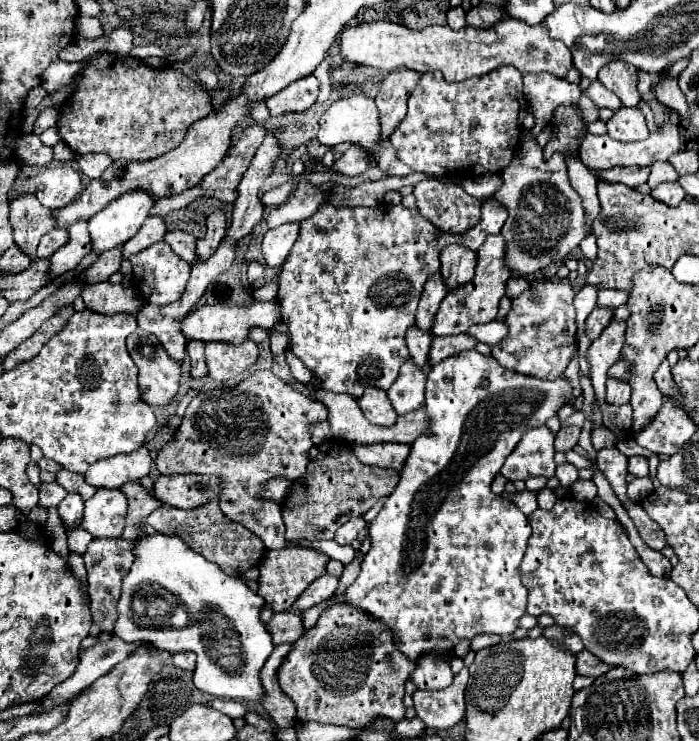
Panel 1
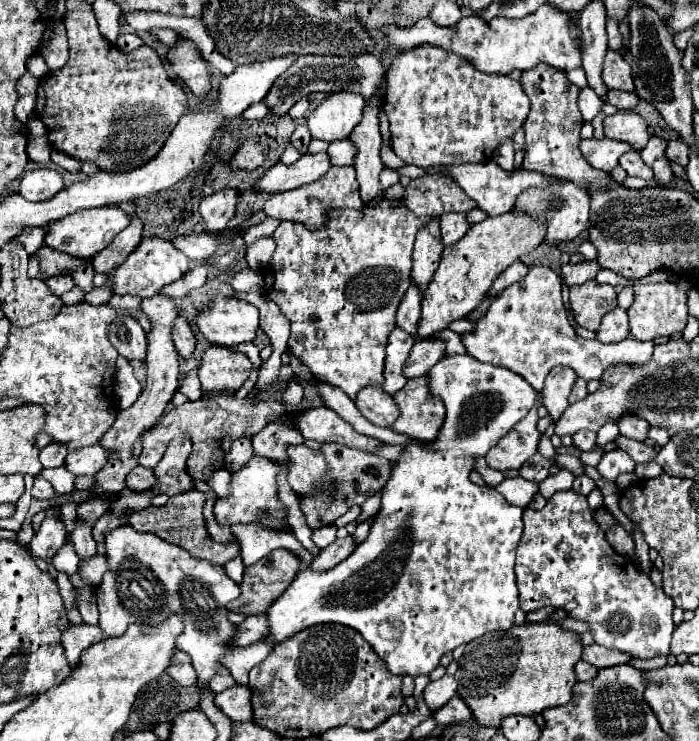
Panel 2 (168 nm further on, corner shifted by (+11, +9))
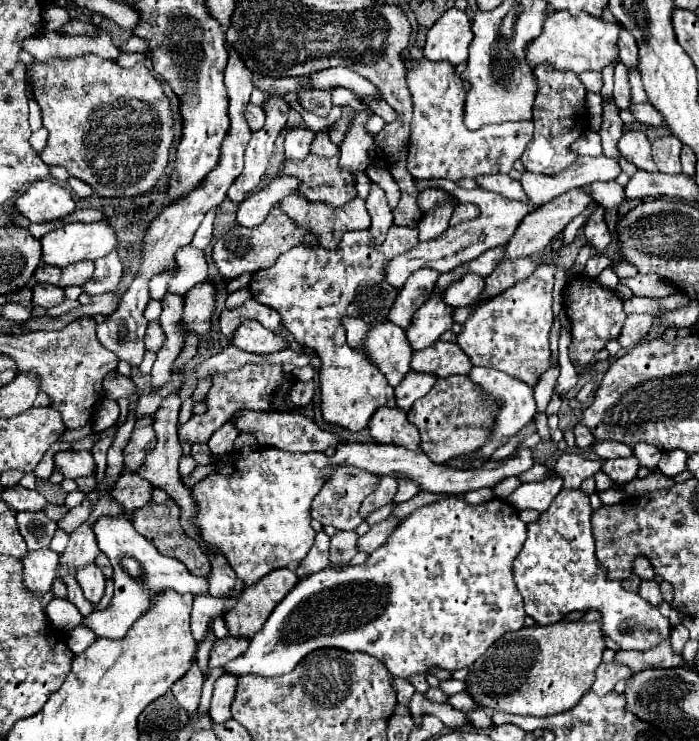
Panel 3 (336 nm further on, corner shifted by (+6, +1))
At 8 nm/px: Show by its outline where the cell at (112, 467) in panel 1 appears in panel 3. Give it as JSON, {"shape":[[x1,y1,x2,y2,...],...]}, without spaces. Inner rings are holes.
{"shape":[[57,451,53,455,53,461,55,461,55,471,59,471,65,479,91,475,95,469,93,455,89,451]]}

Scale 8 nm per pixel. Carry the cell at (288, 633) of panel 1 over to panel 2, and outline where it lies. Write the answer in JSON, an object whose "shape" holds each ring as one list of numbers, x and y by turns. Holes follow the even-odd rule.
{"shape":[[250,615,238,625,238,633,234,635,232,643,236,647,252,645,260,641,260,637,264,637,264,629,268,629,268,621,264,621,264,615]]}

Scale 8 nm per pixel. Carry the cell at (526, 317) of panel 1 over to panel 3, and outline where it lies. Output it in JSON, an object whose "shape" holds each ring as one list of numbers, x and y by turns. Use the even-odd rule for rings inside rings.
{"shape":[[539,265,525,281,519,281,513,287,505,289,505,293,499,293,499,297,483,301,471,313,471,317,463,323,463,331,459,333,457,343,469,355,473,365,493,367,525,381,531,387,537,385,539,377,551,363,547,335,555,319,551,309,553,273,553,265]]}

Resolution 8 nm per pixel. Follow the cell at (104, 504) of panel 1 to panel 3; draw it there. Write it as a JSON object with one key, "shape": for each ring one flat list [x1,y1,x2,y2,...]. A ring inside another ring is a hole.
{"shape":[[87,565,81,571,77,571,75,579,81,585,85,599,97,605,105,593,105,579,103,579,101,569,97,565]]}

